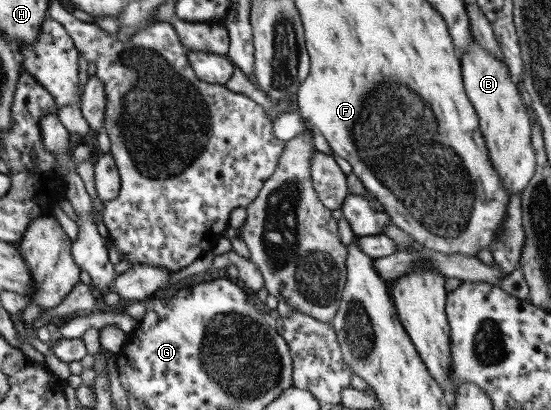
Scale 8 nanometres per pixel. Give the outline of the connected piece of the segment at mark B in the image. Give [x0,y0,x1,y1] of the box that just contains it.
[460,39,534,197]

